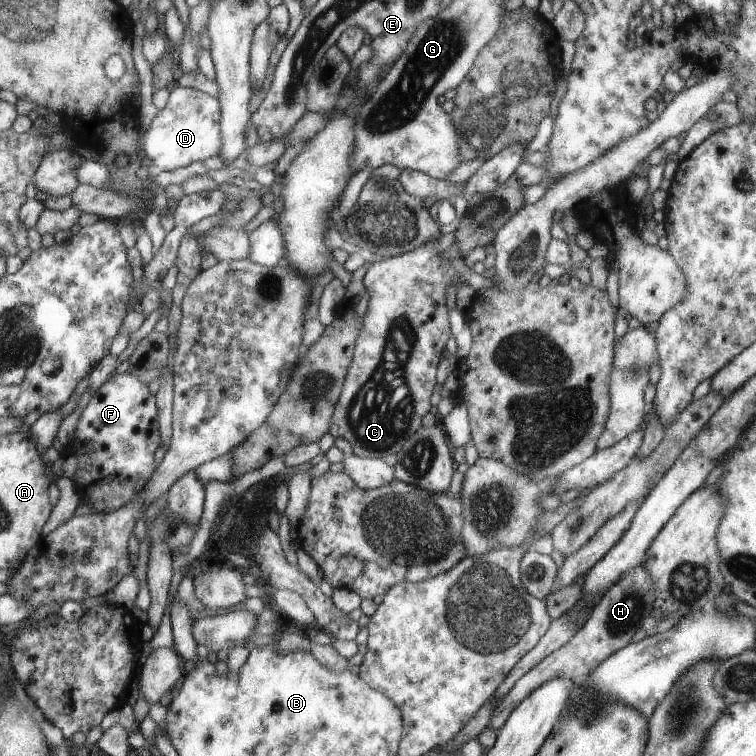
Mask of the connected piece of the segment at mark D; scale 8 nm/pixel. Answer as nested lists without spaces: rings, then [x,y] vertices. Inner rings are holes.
[[[175,86],[169,91],[165,106],[158,110],[159,112],[149,122],[148,128],[142,132],[143,154],[155,171],[175,169],[196,160],[203,161],[217,155],[222,144],[221,105],[218,103],[218,98],[211,97],[207,93],[202,93],[191,87]]]

